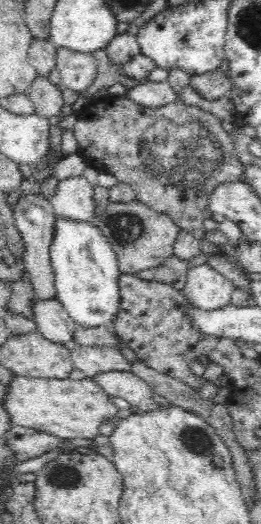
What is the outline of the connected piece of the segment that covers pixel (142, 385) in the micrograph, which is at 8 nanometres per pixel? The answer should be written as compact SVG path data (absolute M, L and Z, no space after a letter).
M131 370L129 372L103 372L103 374L95 374L91 380L97 382L103 388L103 392L107 392L109 396L121 396L131 406L137 406L145 396L153 396L151 386L143 378L133 374Z

